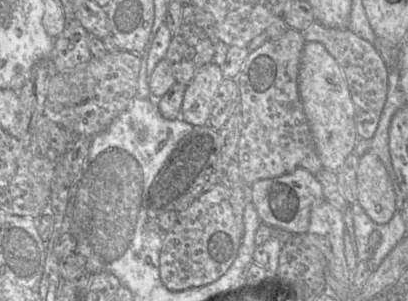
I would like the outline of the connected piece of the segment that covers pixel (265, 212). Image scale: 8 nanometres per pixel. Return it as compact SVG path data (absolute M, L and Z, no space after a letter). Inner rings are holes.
M303 168L277 178L258 180L251 185L251 189L252 201L262 222L293 234L307 233L312 208L325 200L321 183Z

